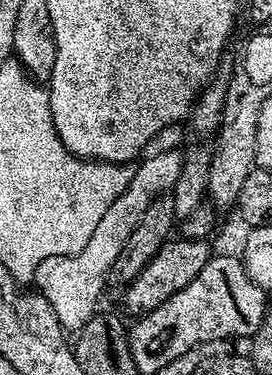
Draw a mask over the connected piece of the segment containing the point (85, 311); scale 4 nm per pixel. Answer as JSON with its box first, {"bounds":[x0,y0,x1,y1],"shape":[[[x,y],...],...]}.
{"bounds":[34,150,184,332],"shape":[[[167,150],[164,154],[146,158],[135,166],[129,188],[121,192],[117,200],[109,204],[109,208],[105,208],[105,216],[101,216],[97,228],[93,228],[89,244],[85,244],[85,248],[81,248],[81,252],[76,254],[49,256],[41,260],[41,264],[35,269],[34,289],[43,294],[49,304],[53,304],[53,312],[57,312],[57,320],[64,331],[71,332],[71,329],[74,331],[82,328],[97,313],[100,309],[99,301],[103,298],[103,289],[109,286],[113,264],[117,256],[121,256],[125,240],[133,236],[133,228],[137,228],[141,216],[145,216],[145,208],[149,208],[149,204],[156,202],[164,192],[174,191],[175,182],[183,170],[184,155],[175,150]]]}

